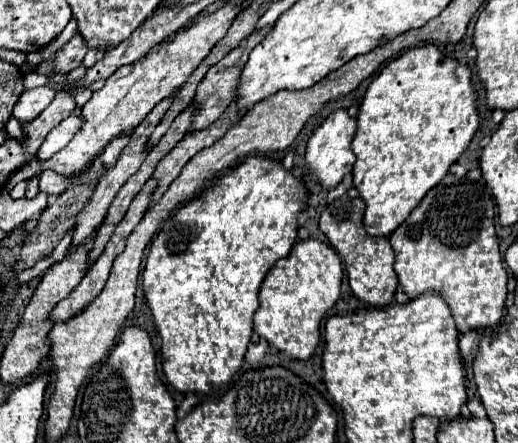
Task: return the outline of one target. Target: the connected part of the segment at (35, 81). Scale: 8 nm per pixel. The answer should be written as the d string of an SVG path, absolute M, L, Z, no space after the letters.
M37 73L25 74L24 76L24 87L25 89L36 88L49 84L50 81L45 75Z

